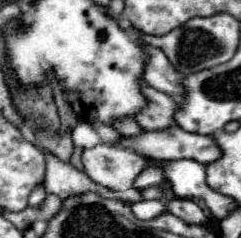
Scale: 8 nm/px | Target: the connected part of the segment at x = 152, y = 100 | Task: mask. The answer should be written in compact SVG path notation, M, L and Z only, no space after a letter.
M142 85L140 87L142 95L146 97L146 107L140 109L134 119L136 123L142 127L142 129L166 129L170 125L174 125L174 105L178 105L170 95L154 89L154 87L148 87L148 85Z

